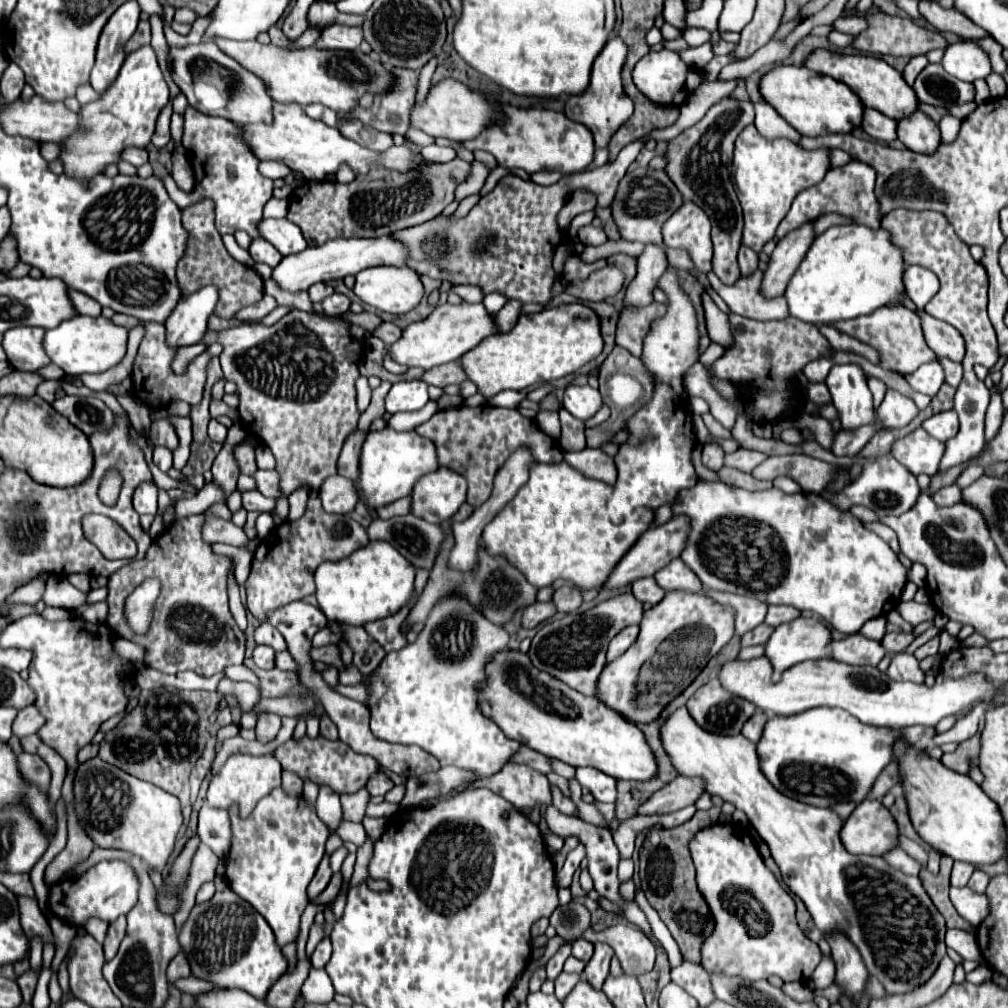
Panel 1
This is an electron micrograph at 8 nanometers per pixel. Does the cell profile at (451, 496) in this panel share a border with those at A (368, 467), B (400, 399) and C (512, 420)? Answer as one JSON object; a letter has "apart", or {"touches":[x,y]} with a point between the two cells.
{"A":{"touches":[420,477]},"B":"apart","C":{"touches":[459,475]}}

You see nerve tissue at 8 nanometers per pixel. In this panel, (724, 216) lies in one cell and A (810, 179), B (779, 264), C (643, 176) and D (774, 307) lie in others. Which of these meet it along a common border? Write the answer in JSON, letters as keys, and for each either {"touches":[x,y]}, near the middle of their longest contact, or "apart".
{"A":{"touches":[742,219]},"B":"apart","C":{"touches":[673,183]},"D":{"touches":[722,281]}}

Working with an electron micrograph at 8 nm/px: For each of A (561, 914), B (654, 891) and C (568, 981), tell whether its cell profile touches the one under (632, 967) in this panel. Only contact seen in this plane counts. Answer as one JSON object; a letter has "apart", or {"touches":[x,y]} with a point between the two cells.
{"A":{"touches":[583,930]},"B":"apart","C":"apart"}

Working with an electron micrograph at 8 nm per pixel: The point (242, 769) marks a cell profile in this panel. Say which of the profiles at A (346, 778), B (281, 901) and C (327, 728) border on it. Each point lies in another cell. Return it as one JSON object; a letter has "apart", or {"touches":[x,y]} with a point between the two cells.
{"A":{"touches":[278,760]},"B":{"touches":[255,804]},"C":"apart"}

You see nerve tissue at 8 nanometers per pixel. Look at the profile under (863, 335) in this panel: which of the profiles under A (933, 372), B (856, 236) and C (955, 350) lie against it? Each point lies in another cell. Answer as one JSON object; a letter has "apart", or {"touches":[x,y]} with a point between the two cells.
{"A":{"touches":[919,366]},"B":{"touches":[863,314]},"C":{"touches":[925,336]}}

